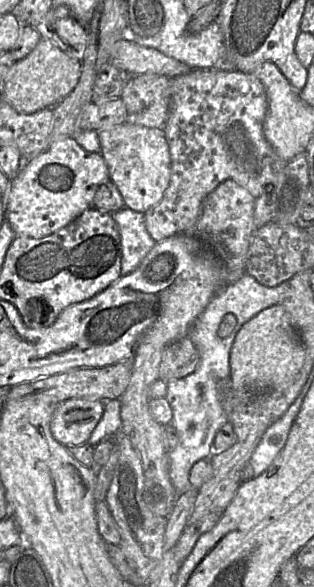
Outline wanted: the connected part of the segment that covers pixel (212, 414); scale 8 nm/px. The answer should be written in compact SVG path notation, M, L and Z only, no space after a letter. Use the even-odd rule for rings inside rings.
M245 274L237 282L225 285L222 290L217 292L191 326L188 336L199 351L200 363L190 375L166 382L165 398L170 403L173 412L169 425L174 427L179 435L178 445L169 452L169 474L177 497L193 488L189 481L192 466L200 460L207 460L212 455L215 435L228 422L220 401L218 382L230 375L230 353L237 333L259 312L280 304L288 287L288 282L268 287ZM228 314L236 317L236 325L227 337L221 338L218 331Z

